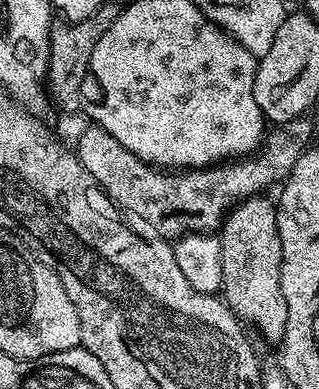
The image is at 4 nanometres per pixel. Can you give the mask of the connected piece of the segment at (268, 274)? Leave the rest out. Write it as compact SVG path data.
M263 194L242 199L224 218L224 226L220 228L220 244L222 245L222 298L241 320L253 323L260 330L260 335L268 343L279 344L286 333L286 297L282 297L282 241L278 237L278 221L276 220L276 203L264 199Z

